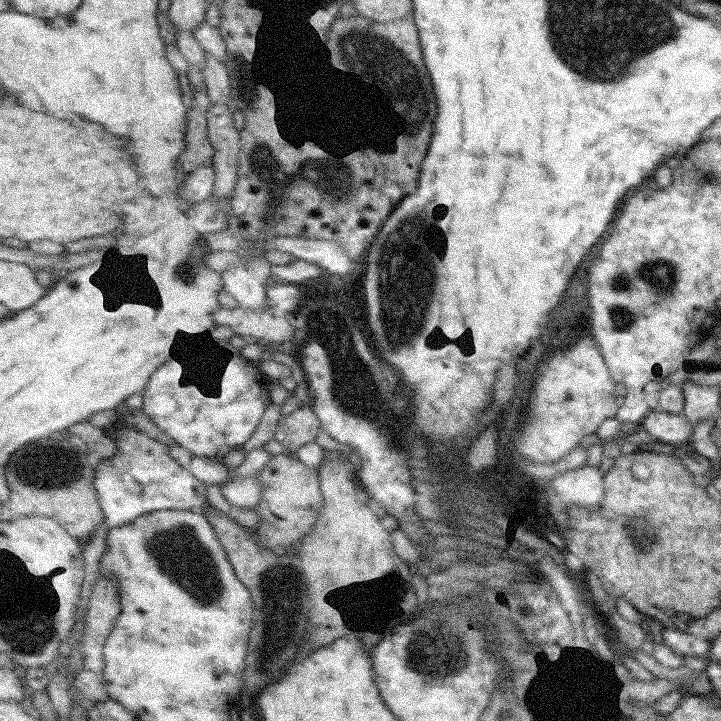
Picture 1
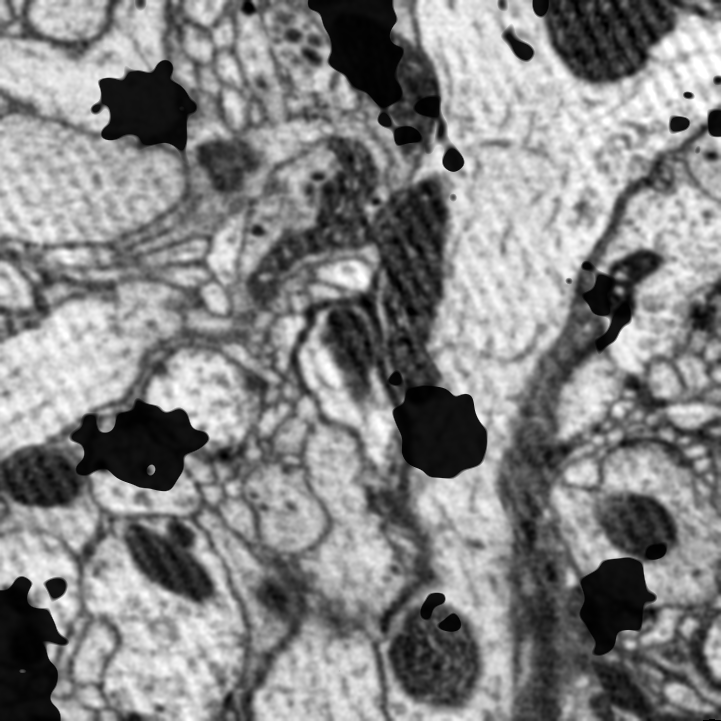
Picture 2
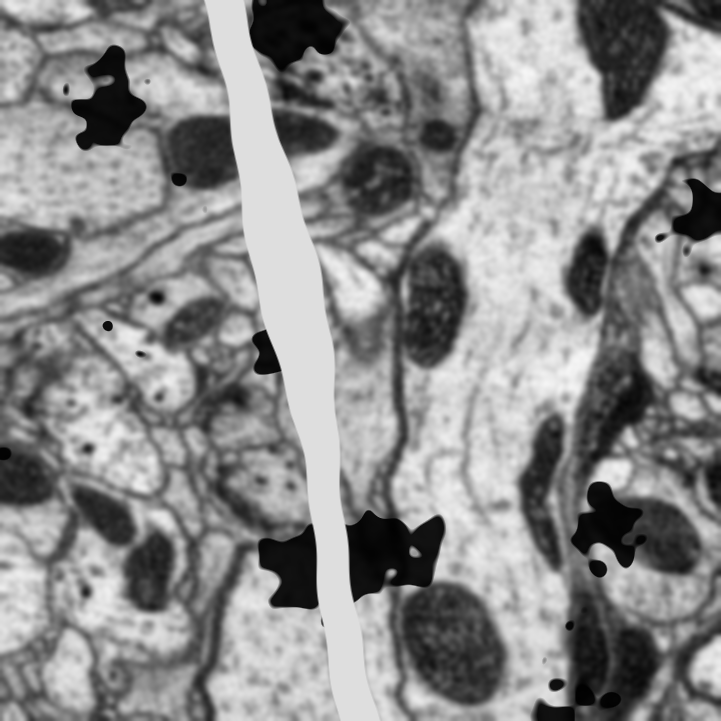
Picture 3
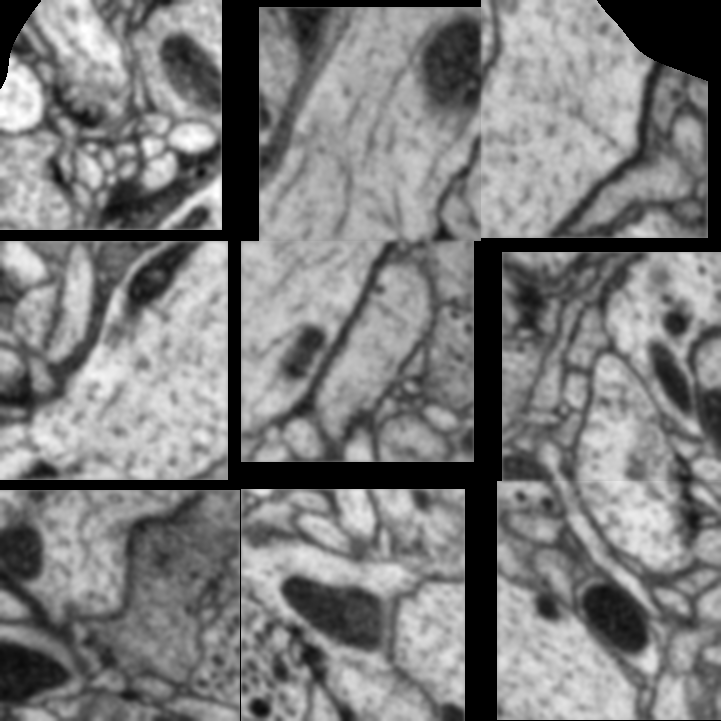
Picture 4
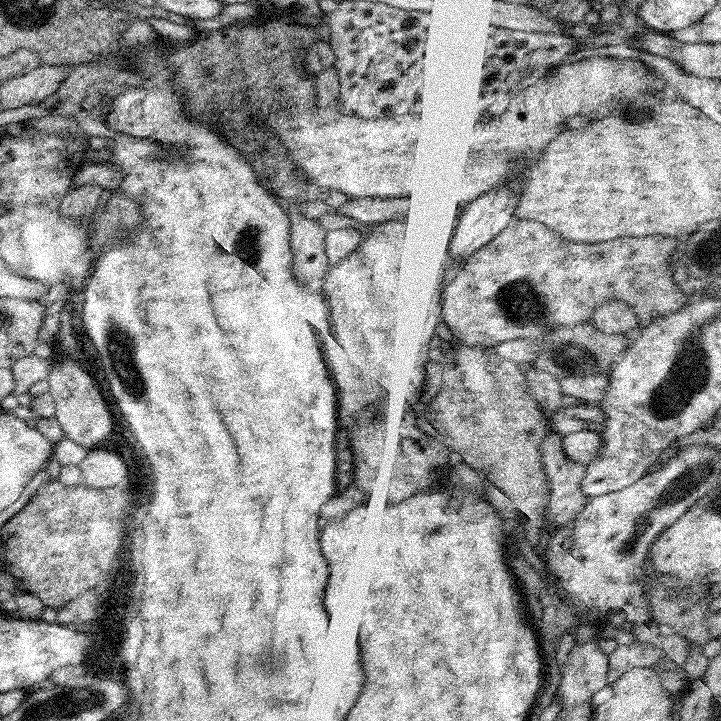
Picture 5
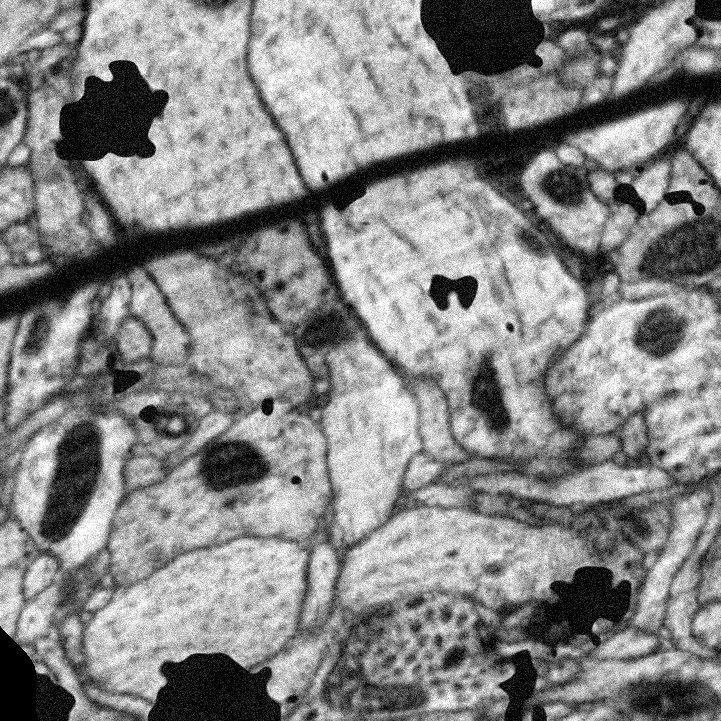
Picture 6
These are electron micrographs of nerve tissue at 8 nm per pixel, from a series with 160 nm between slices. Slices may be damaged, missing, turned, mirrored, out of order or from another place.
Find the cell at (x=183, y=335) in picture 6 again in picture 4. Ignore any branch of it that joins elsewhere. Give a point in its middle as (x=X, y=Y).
(x=588, y=336)

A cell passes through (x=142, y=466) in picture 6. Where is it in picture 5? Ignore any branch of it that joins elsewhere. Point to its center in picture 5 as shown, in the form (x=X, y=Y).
(x=614, y=317)

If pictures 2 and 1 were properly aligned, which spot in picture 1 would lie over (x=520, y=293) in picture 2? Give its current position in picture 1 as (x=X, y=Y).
(x=518, y=301)

